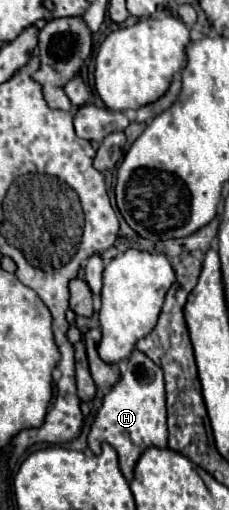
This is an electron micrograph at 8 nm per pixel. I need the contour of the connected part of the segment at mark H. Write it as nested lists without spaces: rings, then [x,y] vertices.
[[[134,349],[132,355],[120,361],[118,365],[120,365],[120,379],[102,399],[102,405],[90,425],[88,447],[98,455],[100,445],[110,443],[118,453],[122,475],[126,477],[126,481],[132,481],[138,457],[148,447],[166,447],[168,441],[164,377],[162,369],[138,349]]]

